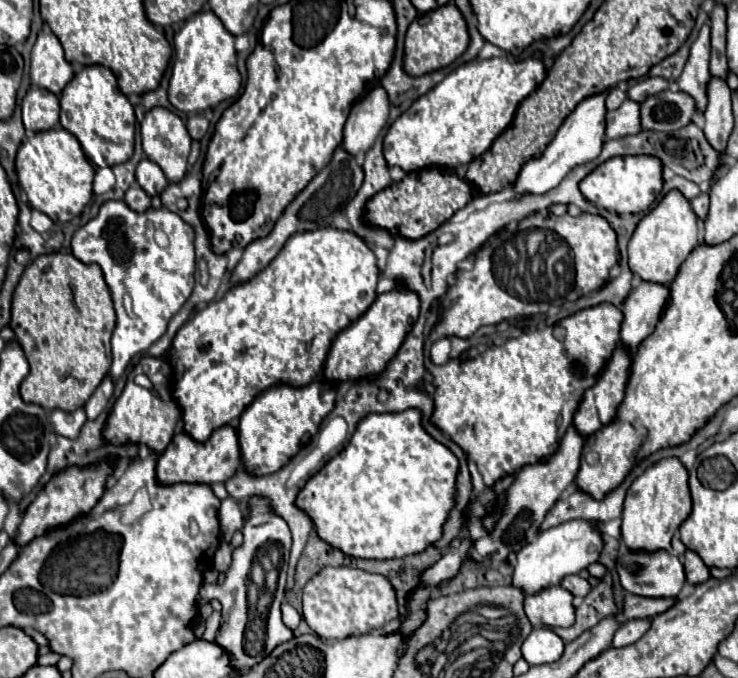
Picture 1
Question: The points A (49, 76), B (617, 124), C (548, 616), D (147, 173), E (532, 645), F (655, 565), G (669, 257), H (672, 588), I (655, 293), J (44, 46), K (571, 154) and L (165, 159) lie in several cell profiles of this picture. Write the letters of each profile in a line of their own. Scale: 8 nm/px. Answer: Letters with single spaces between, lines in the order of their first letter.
A J
B
C
D
E
F H
G
I
K
L

